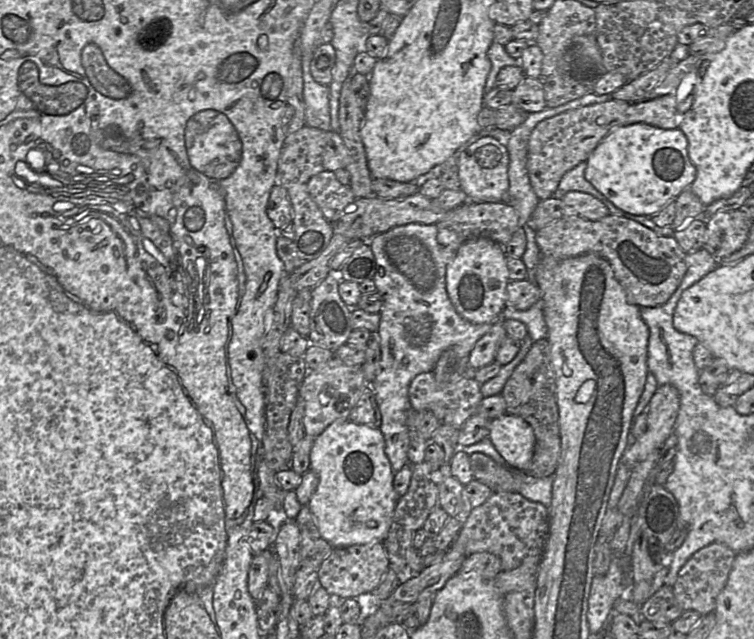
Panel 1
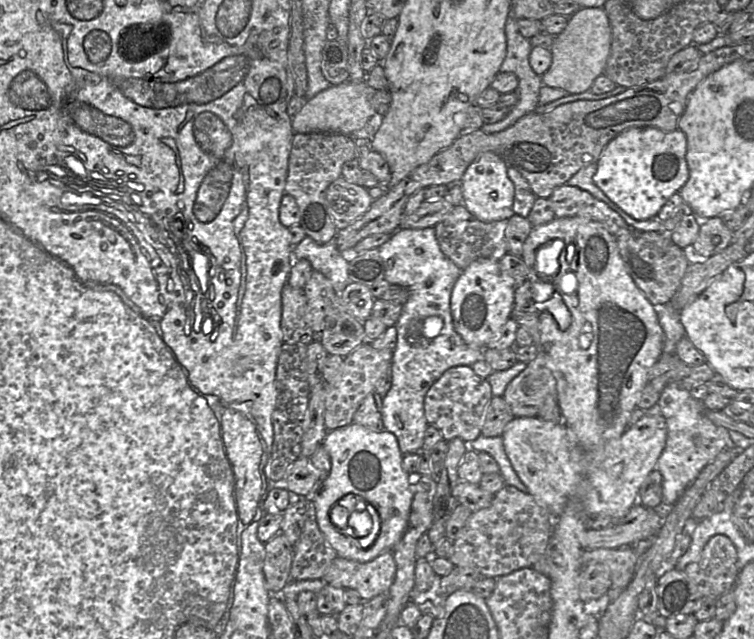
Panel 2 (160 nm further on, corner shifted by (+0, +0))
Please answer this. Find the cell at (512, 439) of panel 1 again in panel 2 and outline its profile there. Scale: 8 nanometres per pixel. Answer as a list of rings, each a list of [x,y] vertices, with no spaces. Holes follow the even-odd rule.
[[[659,412],[646,413],[635,425],[628,427],[619,438],[609,441],[600,450],[593,454],[588,454],[582,449],[575,437],[570,434],[563,423],[545,421],[537,417],[514,418],[511,422],[508,423],[501,437],[503,439],[505,452],[519,478],[528,488],[528,493],[539,503],[543,504],[548,509],[553,518],[558,517],[563,512],[566,504],[571,498],[577,498],[580,500],[585,512],[589,517],[609,516],[612,518],[622,518],[634,505],[638,503],[639,491],[642,484],[646,480],[647,476],[657,467],[659,457],[666,446],[667,426],[664,417]]]

